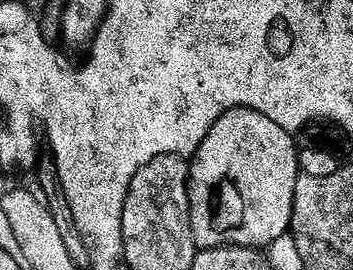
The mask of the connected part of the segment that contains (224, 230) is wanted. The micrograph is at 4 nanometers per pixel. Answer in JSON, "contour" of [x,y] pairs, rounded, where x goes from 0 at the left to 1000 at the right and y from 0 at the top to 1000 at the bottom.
{"contour":[[[643,407],[592,474],[541,619],[541,841],[555,915],[601,926],[618,911],[762,919],[824,848],[830,756],[847,663],[847,563],[827,485],[773,459],[725,407]]]}

